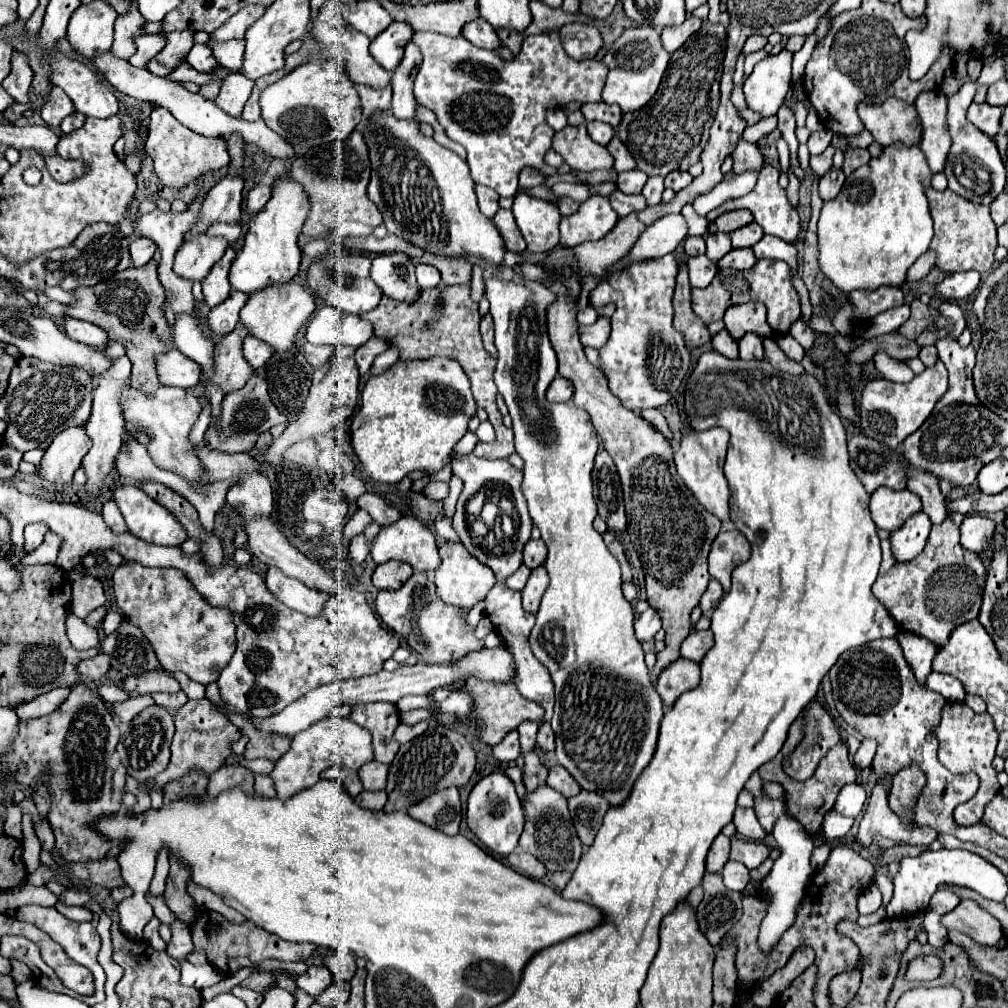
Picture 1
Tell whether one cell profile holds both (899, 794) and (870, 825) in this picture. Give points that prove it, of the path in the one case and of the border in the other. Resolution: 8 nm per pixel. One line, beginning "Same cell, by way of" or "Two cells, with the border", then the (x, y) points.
Two cells, with the border (889, 779), (892, 782), (892, 786), (889, 788), (889, 806), (900, 818), (902, 825), (909, 828), (917, 828), (917, 826)

